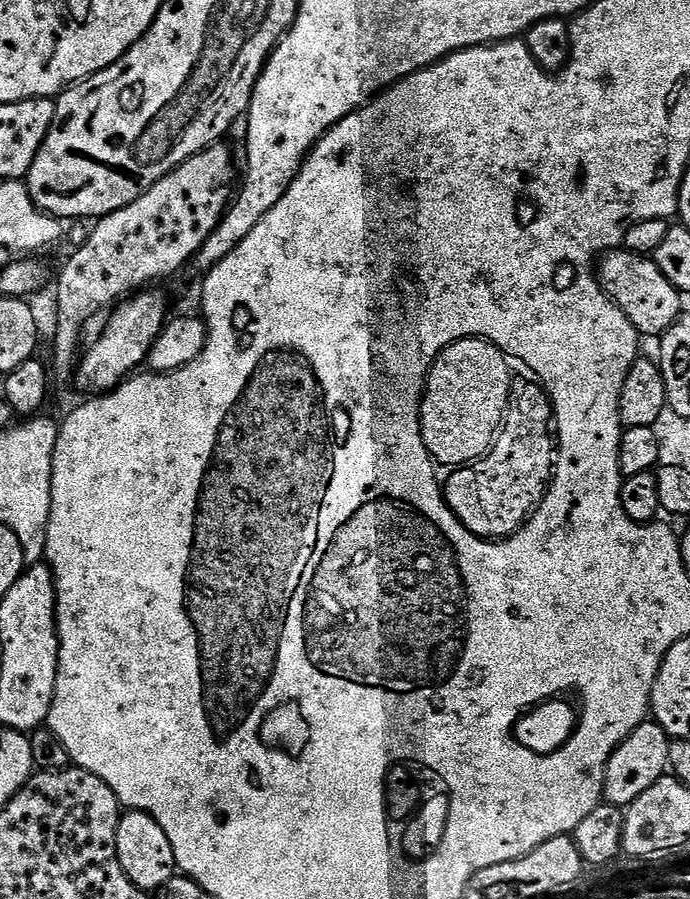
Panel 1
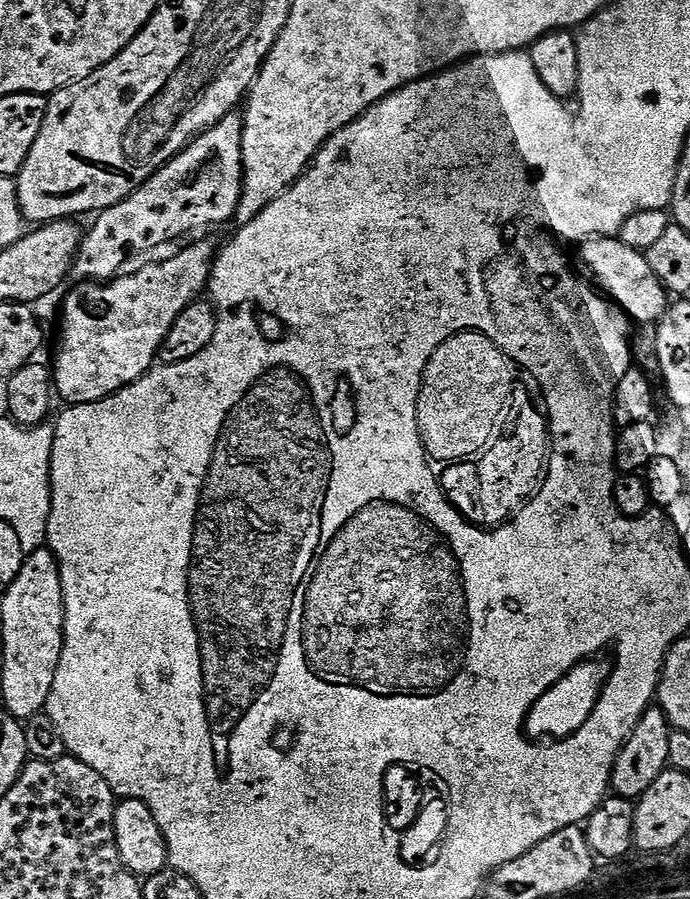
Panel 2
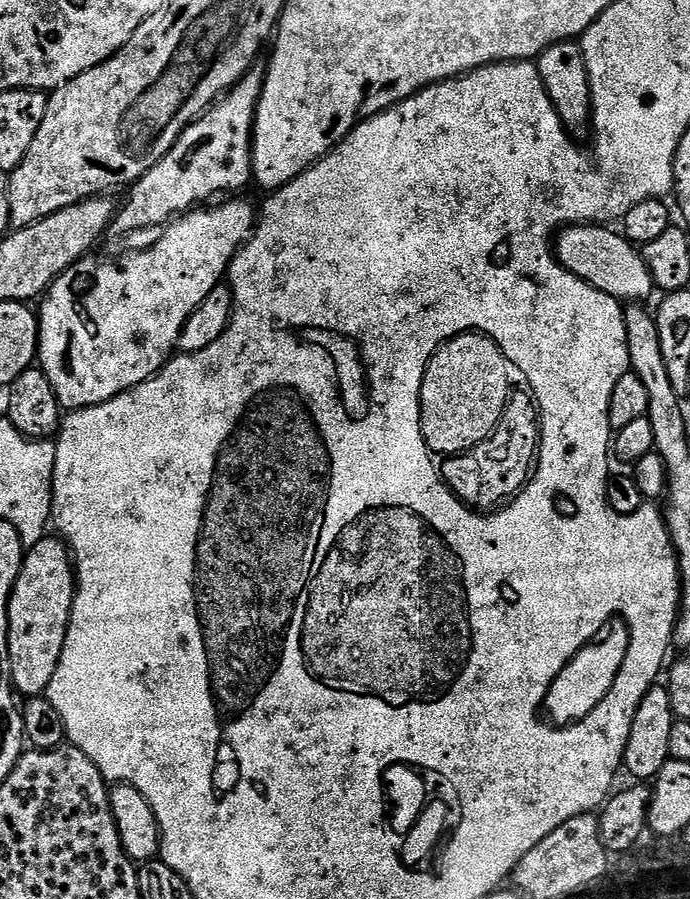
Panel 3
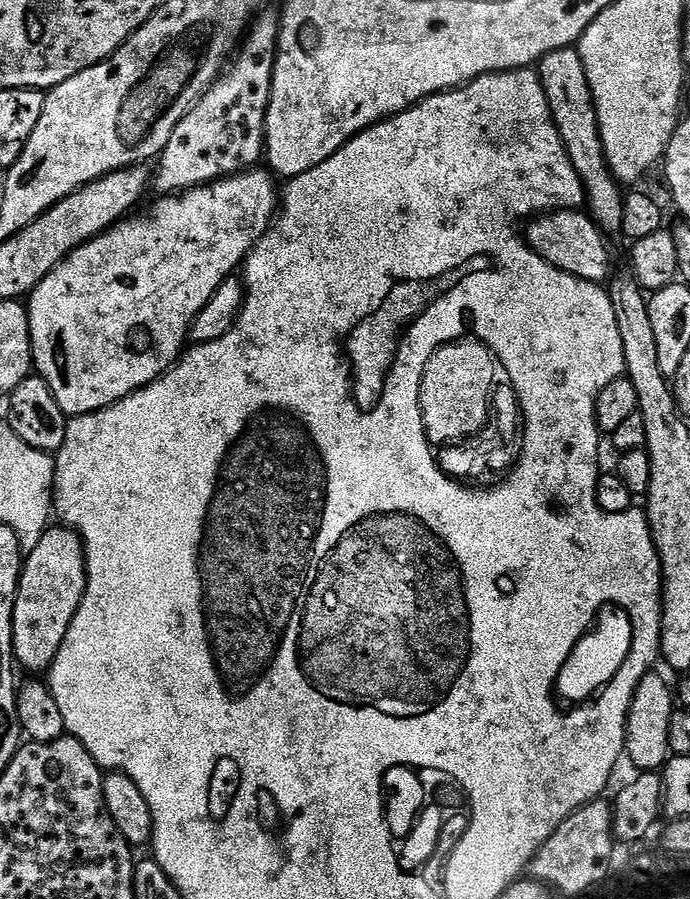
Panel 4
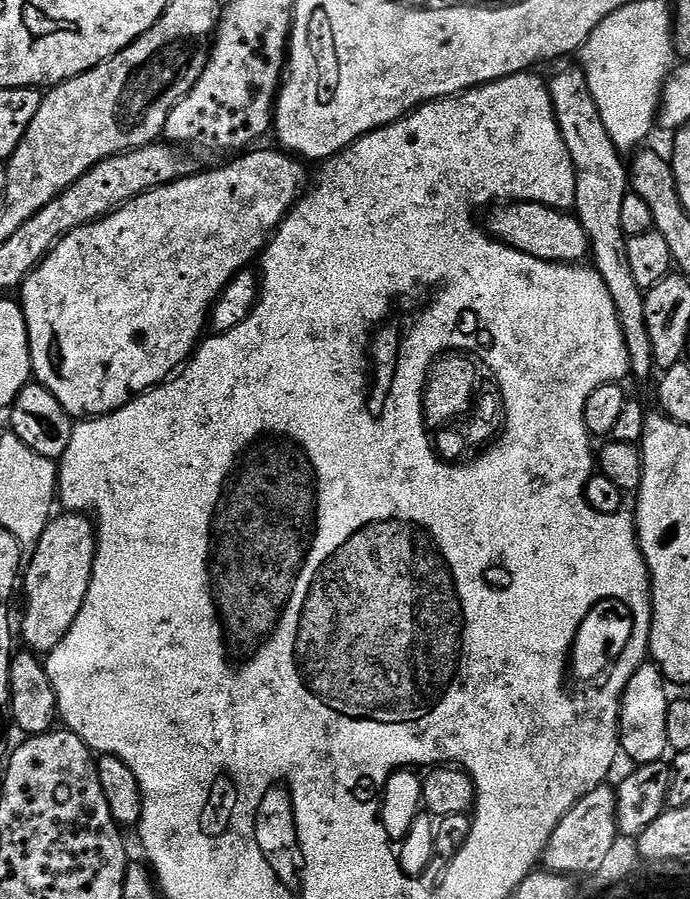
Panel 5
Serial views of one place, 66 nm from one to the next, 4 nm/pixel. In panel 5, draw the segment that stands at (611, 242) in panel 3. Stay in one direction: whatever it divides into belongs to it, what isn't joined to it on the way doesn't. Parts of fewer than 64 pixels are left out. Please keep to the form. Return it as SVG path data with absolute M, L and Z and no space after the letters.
M508 202L491 209L492 217L486 223L486 231L494 240L507 244L527 256L545 260L551 264L579 265L590 256L588 235L582 230L582 222L571 211L551 208L545 204Z

